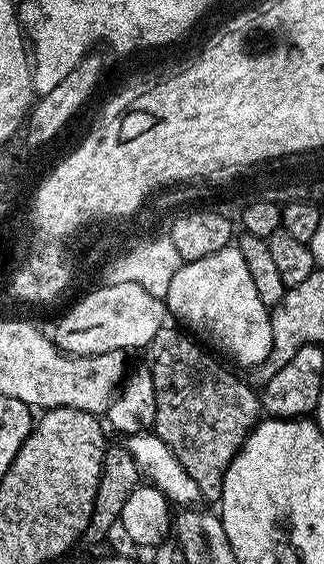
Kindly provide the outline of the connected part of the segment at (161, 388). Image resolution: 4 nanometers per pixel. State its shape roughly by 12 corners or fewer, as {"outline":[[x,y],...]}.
{"outline":[[167,323],[153,429],[220,502],[258,390]]}

